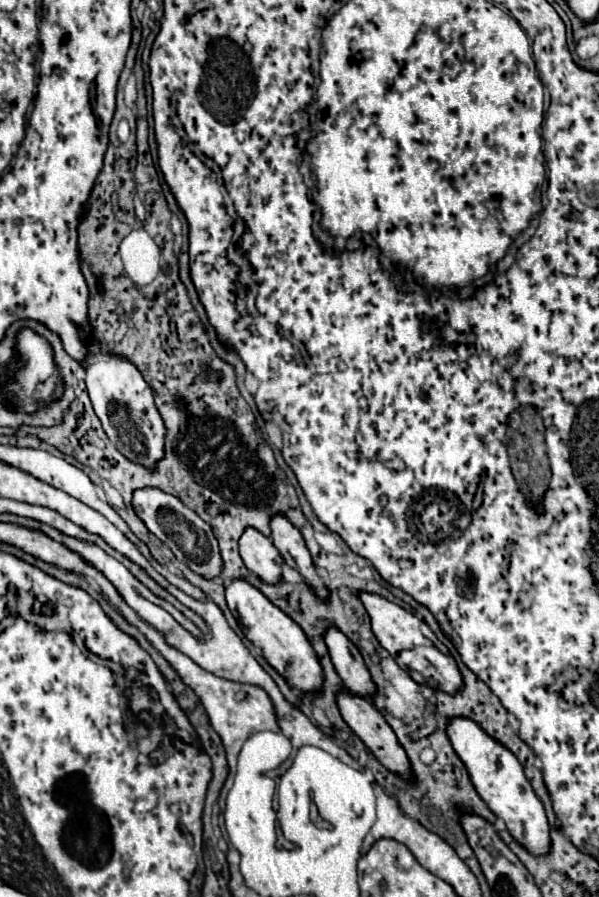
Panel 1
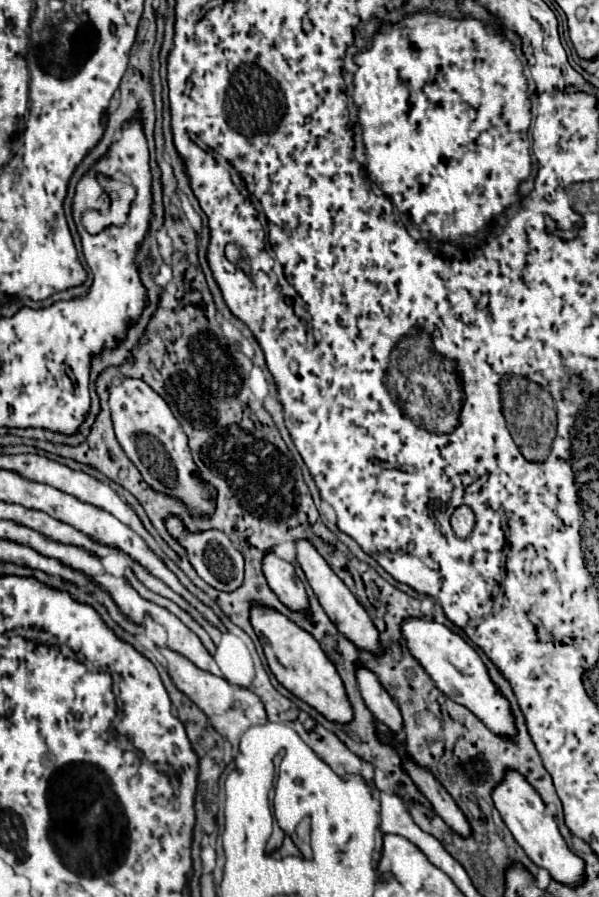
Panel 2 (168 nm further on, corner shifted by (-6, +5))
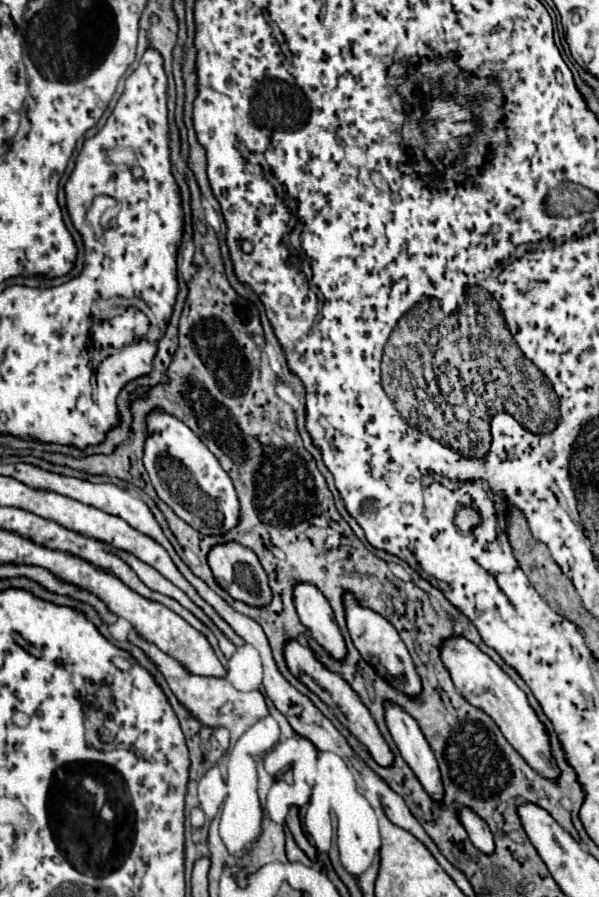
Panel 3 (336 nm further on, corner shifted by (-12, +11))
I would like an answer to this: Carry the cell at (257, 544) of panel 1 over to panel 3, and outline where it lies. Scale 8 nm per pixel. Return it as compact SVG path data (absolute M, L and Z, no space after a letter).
M296 584L294 586L294 604L302 624L310 630L314 640L334 658L344 660L346 644L340 634L340 628L334 620L332 608L324 594L312 584Z

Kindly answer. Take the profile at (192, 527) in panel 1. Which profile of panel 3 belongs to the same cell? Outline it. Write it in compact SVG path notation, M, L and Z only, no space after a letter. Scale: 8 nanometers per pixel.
M228 542L228 544L222 544L222 546L214 546L208 554L208 564L214 572L214 578L216 582L236 600L248 604L248 606L256 606L256 608L262 608L264 604L270 604L272 602L272 590L270 590L270 584L268 584L268 576L258 560L258 556L246 548L246 546L240 546L236 542Z

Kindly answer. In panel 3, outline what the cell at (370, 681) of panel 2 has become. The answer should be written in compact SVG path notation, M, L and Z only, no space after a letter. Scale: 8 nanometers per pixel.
M386 704L386 724L400 750L400 756L412 768L424 790L432 796L432 800L442 802L444 786L440 768L416 720L404 710L400 710L396 704Z

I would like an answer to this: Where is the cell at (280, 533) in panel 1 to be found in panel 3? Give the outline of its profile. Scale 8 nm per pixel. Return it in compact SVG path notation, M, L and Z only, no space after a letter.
M344 594L344 608L346 608L346 622L348 622L352 642L362 654L362 658L372 668L376 668L376 672L380 672L380 676L388 684L392 684L392 688L396 688L398 692L404 692L406 696L418 696L422 692L422 682L420 682L416 666L412 664L408 648L404 646L398 630L384 616L376 614L374 610L358 606L352 594Z

